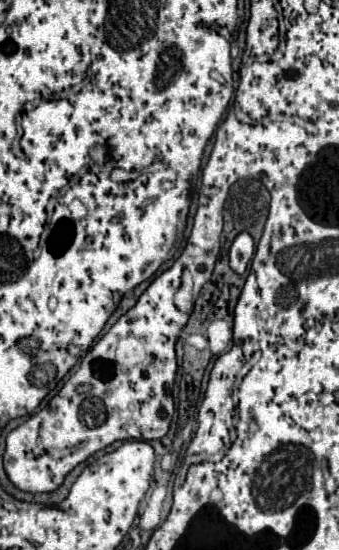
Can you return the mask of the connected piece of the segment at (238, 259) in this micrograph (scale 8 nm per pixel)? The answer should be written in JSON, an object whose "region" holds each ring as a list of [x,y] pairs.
{"region":[[[241,232],[233,244],[231,244],[231,250],[229,250],[229,264],[231,268],[237,272],[237,274],[243,274],[255,254],[256,245],[251,238],[249,232]]]}

